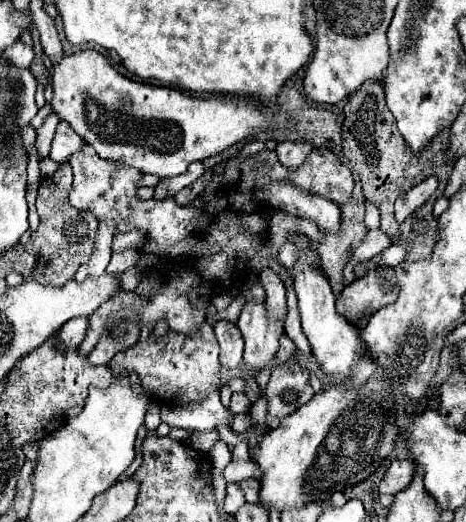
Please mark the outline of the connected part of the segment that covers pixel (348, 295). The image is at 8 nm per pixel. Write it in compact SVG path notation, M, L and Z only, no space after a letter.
M372 268L342 290L340 298L336 300L336 308L350 322L360 322L364 312L376 312L382 306L394 302L396 296L398 290L384 290L384 274L378 268Z

